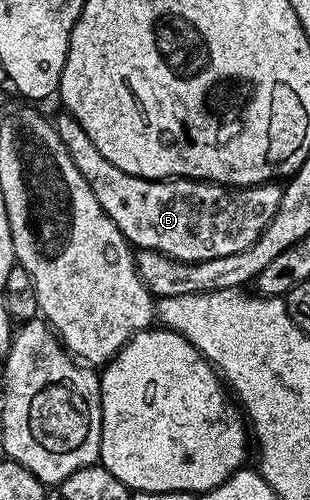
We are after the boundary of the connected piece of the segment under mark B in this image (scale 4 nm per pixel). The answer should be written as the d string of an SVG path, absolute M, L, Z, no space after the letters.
M62 114L62 117L56 120L56 127L76 170L80 170L92 194L96 194L96 202L100 202L104 214L108 214L108 218L116 222L120 234L124 234L124 238L135 249L147 248L189 264L204 262L210 258L224 258L228 254L240 254L240 250L248 250L248 246L256 243L280 206L282 188L277 183L256 184L252 188L236 188L224 184L211 184L209 180L185 178L145 180L112 166L112 162L108 162L104 154L100 154L100 150L92 146L92 138L84 134L76 118Z

